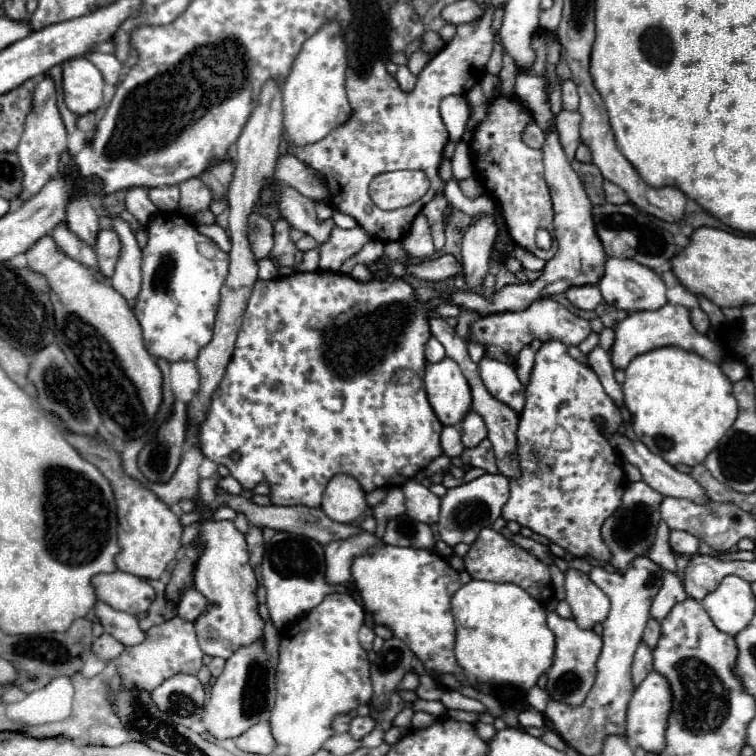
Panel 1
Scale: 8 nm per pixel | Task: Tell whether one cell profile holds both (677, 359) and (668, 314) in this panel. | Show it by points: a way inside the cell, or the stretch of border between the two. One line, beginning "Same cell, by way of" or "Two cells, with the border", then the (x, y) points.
Two cells, with the border (624, 370), (637, 355), (666, 346), (680, 347), (685, 351), (690, 351), (704, 357), (707, 361), (720, 364)

